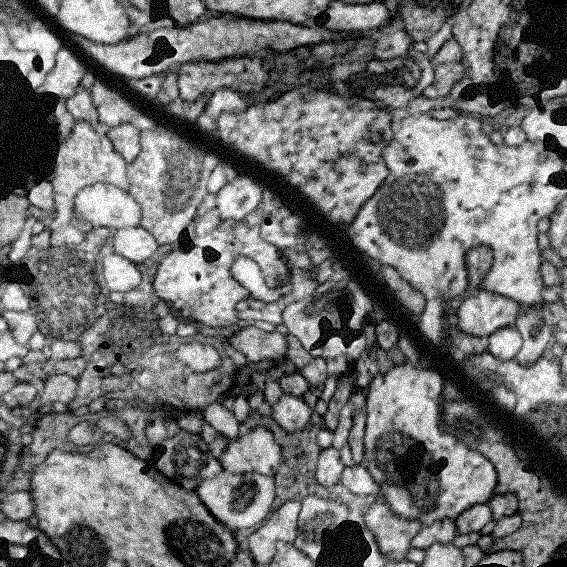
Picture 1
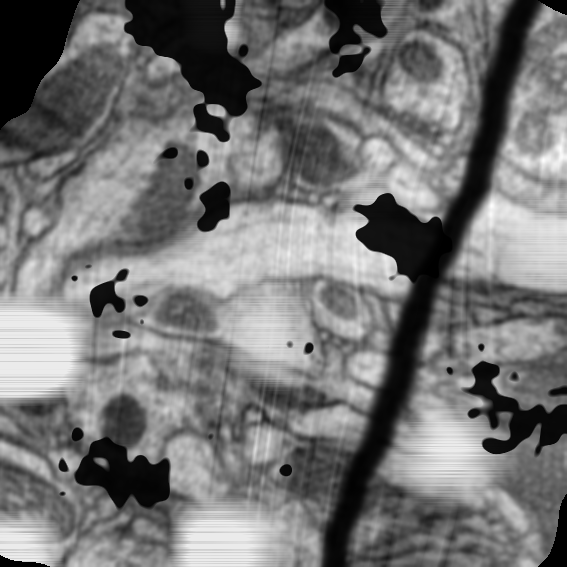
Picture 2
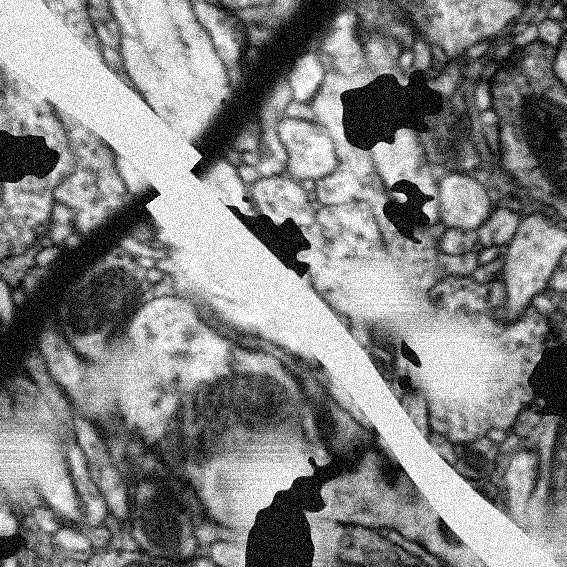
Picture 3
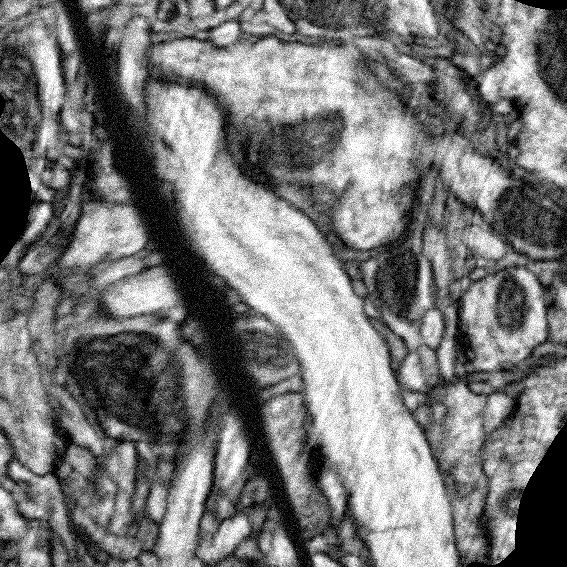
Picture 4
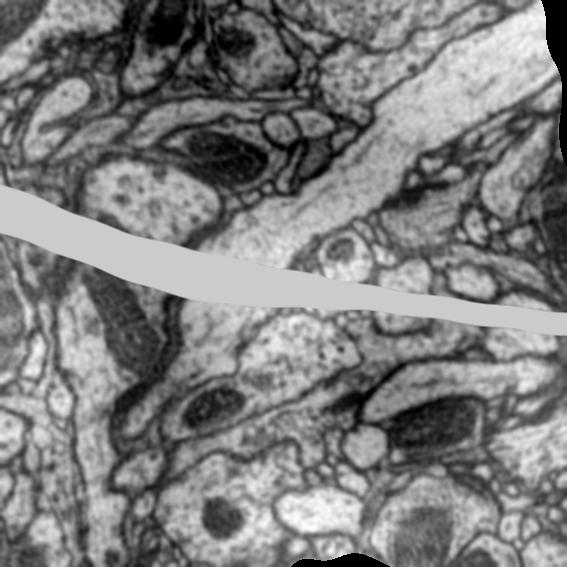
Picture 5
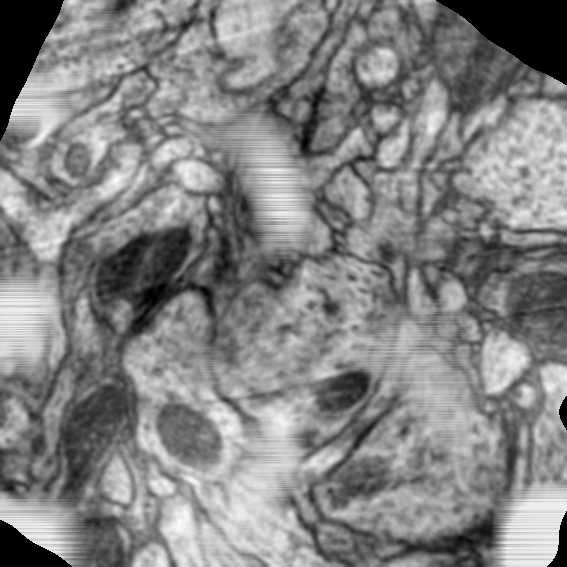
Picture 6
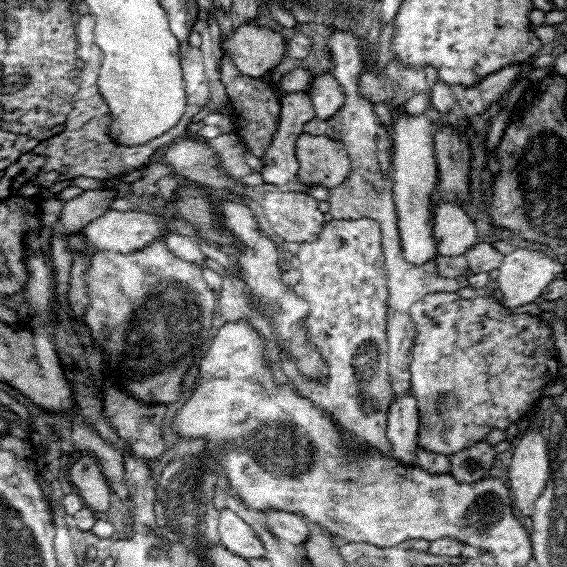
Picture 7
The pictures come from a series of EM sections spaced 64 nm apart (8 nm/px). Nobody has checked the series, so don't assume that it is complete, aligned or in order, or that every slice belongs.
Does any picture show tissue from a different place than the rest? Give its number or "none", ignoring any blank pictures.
1

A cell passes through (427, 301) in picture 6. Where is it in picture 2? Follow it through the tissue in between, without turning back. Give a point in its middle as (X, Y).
(340, 422)

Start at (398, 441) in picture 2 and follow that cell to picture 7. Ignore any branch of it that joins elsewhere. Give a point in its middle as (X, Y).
(372, 87)

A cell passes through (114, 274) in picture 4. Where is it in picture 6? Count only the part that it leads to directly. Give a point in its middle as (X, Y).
(469, 324)

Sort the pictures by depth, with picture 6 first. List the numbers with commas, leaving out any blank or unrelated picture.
6, 7, 3, 5, 2, 4

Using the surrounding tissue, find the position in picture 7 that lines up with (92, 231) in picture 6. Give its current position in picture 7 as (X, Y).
(73, 340)

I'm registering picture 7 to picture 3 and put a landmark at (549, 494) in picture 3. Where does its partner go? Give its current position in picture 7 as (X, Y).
(556, 490)

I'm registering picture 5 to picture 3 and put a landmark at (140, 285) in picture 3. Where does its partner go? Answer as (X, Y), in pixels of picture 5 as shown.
(239, 184)

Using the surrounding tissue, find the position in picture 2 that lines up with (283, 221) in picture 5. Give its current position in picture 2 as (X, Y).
(304, 233)

